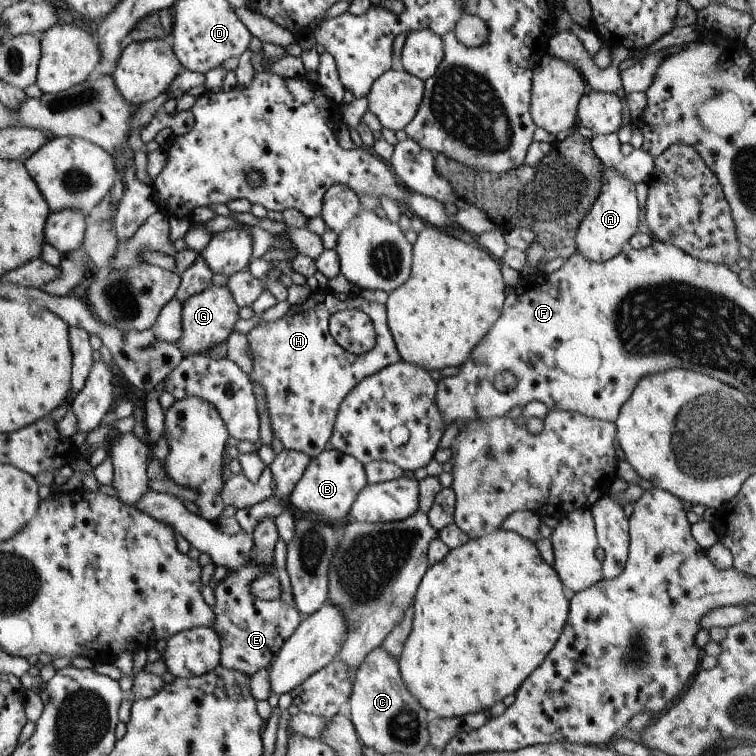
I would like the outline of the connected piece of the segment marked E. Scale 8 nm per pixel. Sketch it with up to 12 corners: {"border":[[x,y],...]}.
{"border":[[273,518],[252,558],[213,591],[219,664],[252,675],[300,623],[298,610],[249,594],[273,570]]}

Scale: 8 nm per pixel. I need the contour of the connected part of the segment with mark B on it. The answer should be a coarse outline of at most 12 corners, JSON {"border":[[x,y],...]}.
{"border":[[323,450],[288,507],[325,523],[345,516],[368,482],[362,464]]}

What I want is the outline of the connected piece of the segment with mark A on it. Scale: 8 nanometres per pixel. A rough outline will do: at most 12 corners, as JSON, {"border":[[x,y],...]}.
{"border":[[603,168],[600,191],[574,236],[600,263],[635,234],[635,185]]}

